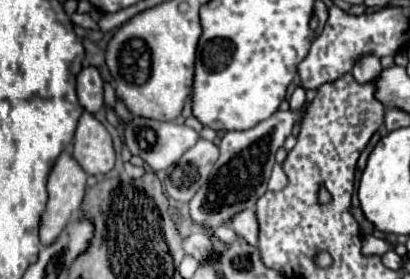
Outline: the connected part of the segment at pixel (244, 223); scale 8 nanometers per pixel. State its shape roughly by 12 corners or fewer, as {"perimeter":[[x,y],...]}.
{"perimeter":[[253,210],[237,214],[231,228],[257,246],[259,224]]}

